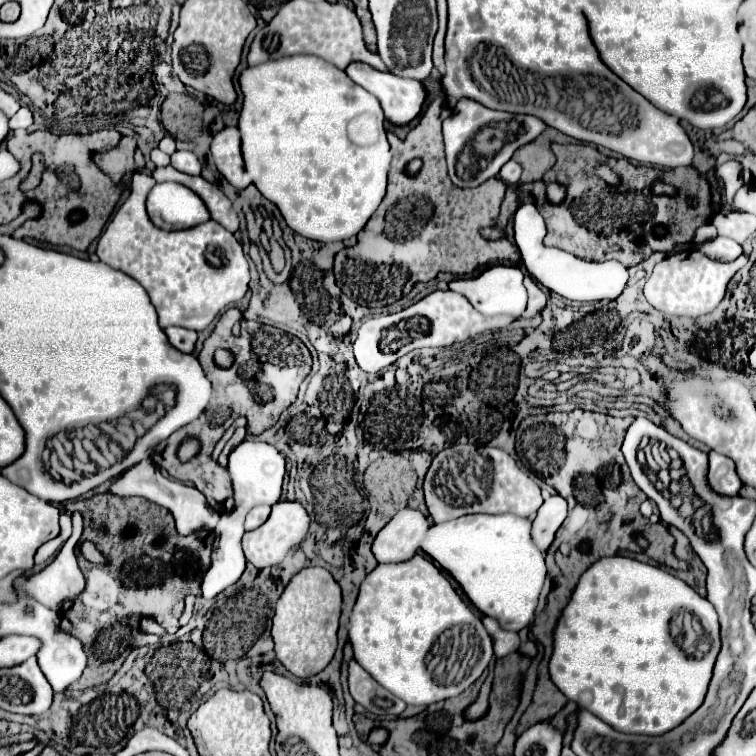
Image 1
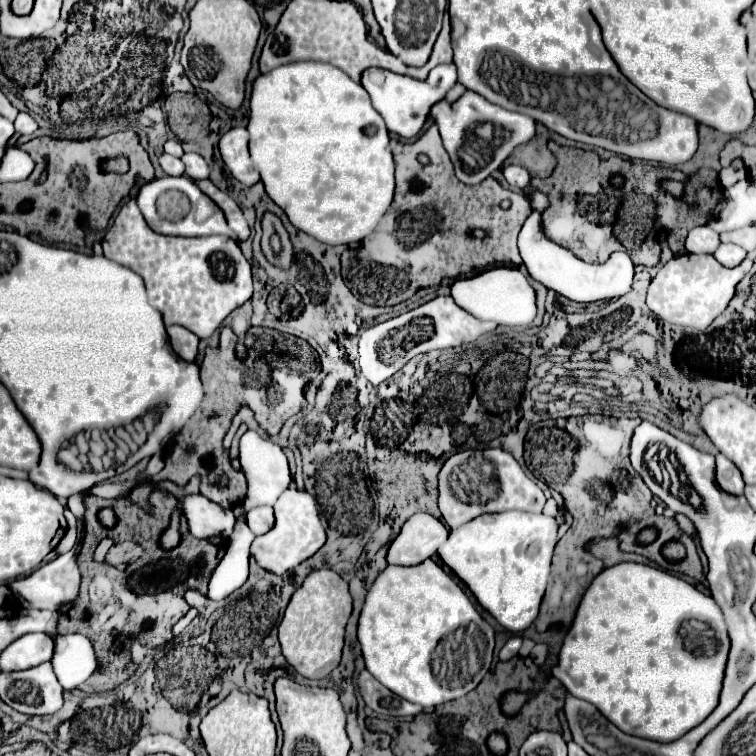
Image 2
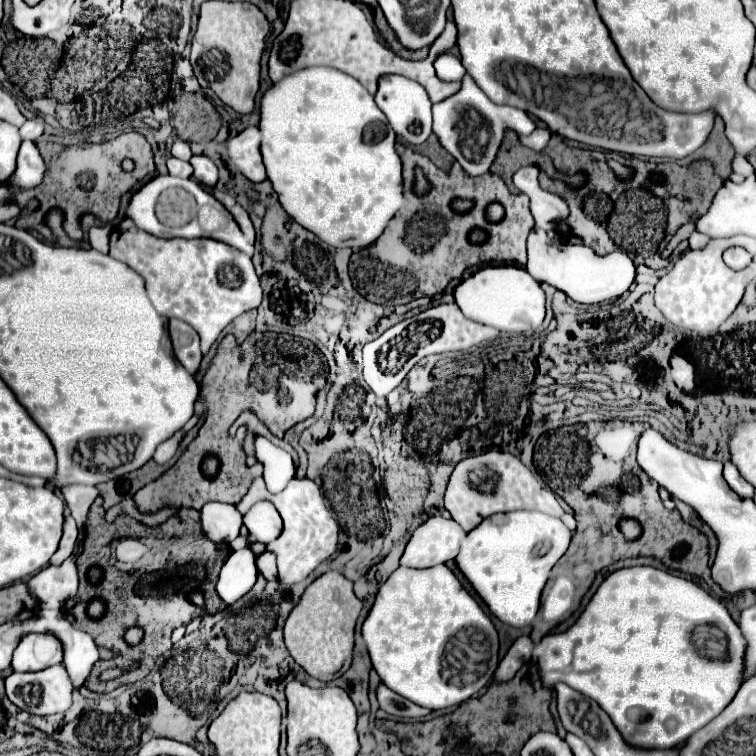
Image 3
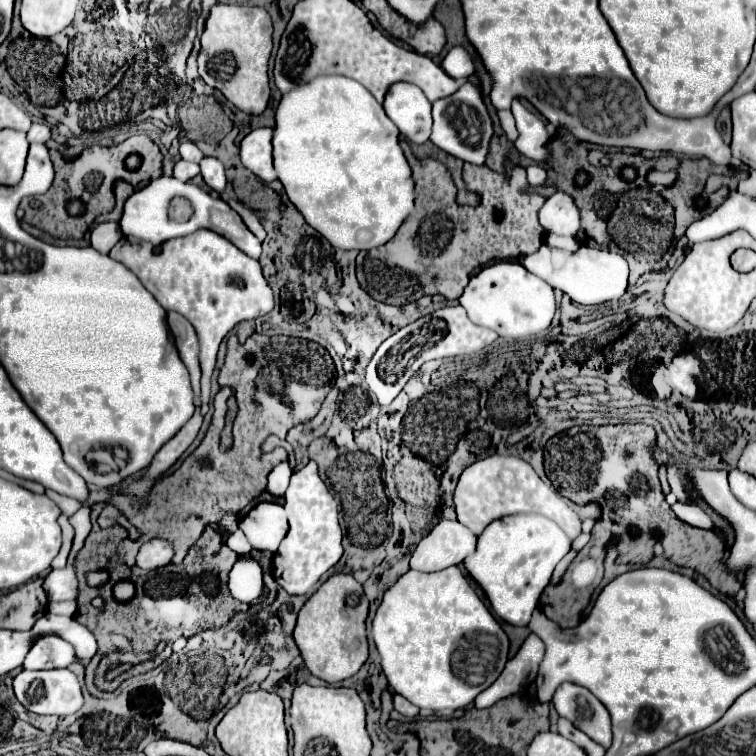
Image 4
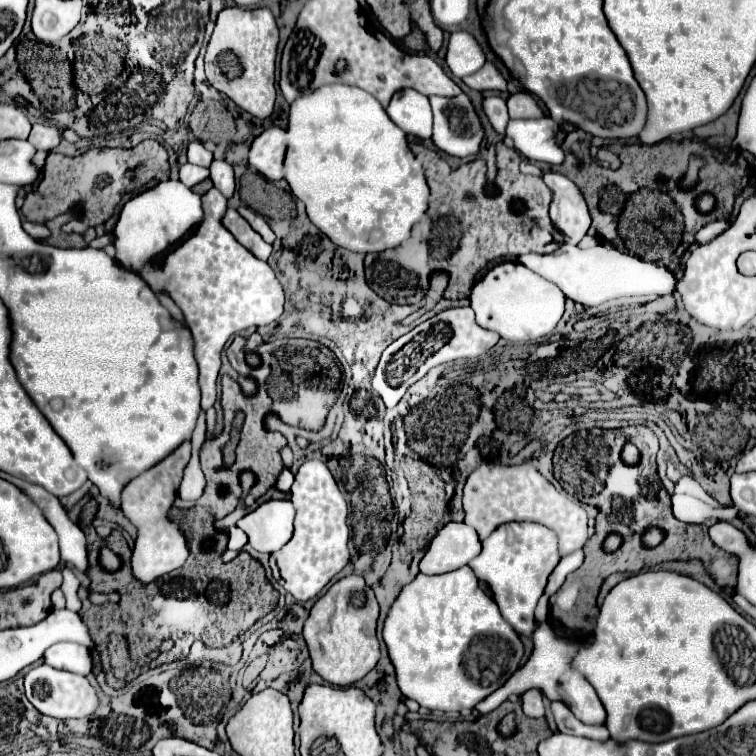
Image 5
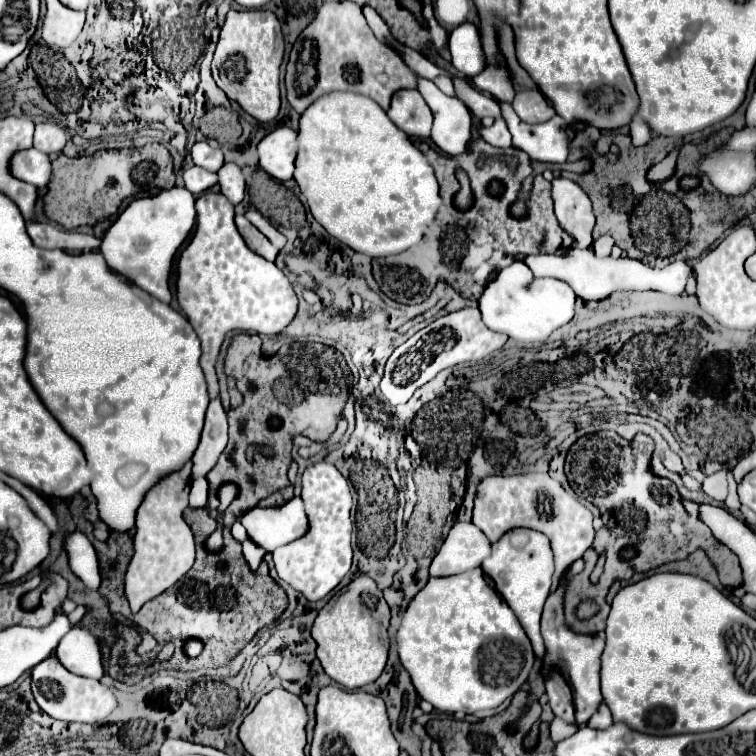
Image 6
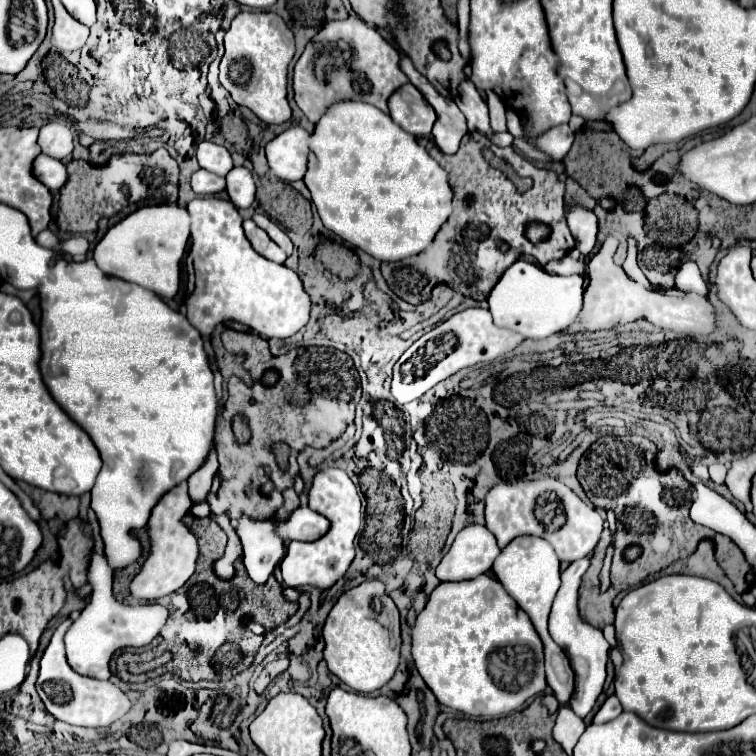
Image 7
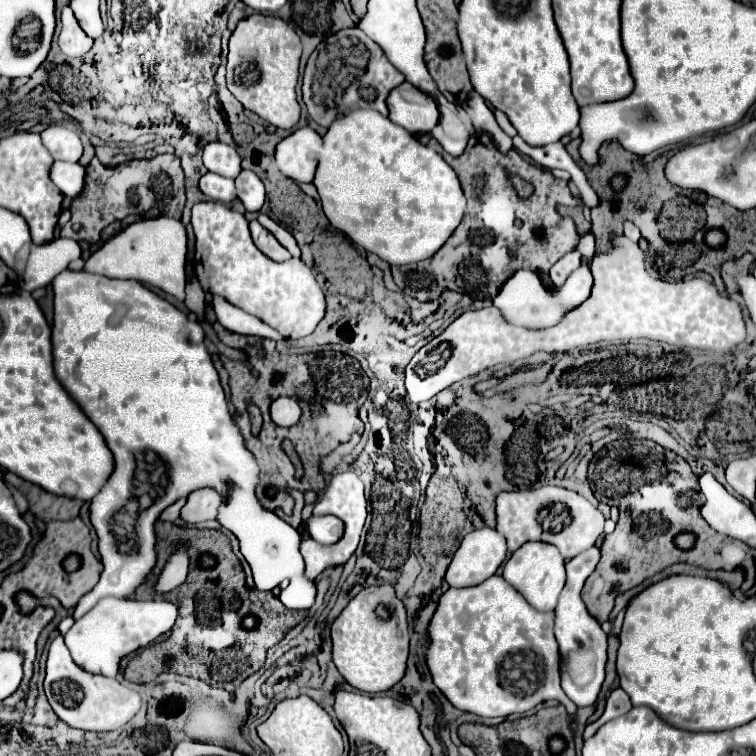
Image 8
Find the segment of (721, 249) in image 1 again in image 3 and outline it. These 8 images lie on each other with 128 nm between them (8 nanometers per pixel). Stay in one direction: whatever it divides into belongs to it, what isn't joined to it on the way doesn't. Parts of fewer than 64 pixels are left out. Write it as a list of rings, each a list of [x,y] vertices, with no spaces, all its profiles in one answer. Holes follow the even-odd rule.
[[[728,248],[724,252],[724,262],[732,268],[732,270],[742,270],[752,262],[752,254],[746,252],[744,248]]]

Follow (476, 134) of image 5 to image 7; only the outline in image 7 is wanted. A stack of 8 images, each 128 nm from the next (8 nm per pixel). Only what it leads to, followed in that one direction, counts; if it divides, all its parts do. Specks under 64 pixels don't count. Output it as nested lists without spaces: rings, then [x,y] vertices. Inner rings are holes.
[[[404,52],[400,54],[400,70],[404,70],[408,80],[424,94],[424,98],[432,104],[432,108],[438,114],[438,120],[432,130],[432,136],[434,136],[438,148],[444,154],[454,154],[460,146],[462,136],[468,132],[464,114],[460,112],[460,108],[452,100],[448,100],[436,92],[436,88],[414,68],[410,56]]]

